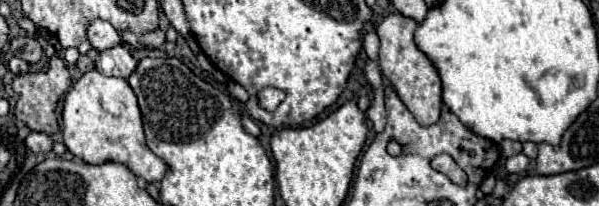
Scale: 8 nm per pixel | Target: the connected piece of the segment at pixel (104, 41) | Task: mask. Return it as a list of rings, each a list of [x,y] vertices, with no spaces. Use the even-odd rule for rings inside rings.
[[[94,20],[88,24],[88,30],[86,30],[86,38],[90,42],[90,46],[94,50],[106,50],[106,48],[112,48],[116,44],[120,44],[120,36],[118,36],[118,30],[114,30],[108,22],[104,20]]]

